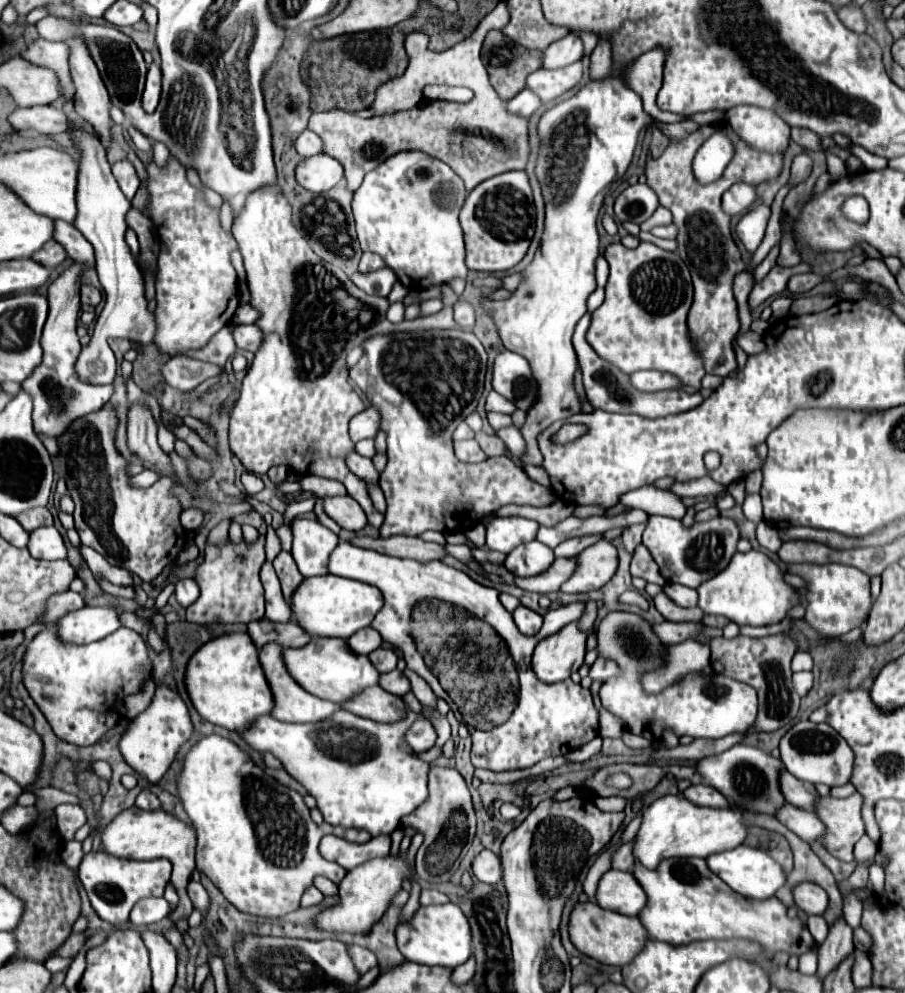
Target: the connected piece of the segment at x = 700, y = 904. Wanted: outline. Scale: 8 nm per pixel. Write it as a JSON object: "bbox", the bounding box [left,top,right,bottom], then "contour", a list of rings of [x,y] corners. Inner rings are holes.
{"bbox":[633,859,819,959],"contour":[[[667,859],[655,871],[645,869],[643,865],[635,863],[633,873],[635,873],[637,881],[641,883],[641,887],[645,889],[645,893],[649,893],[649,905],[643,909],[639,919],[643,921],[651,939],[665,941],[669,945],[685,945],[685,943],[691,943],[697,939],[699,941],[701,939],[747,939],[747,941],[757,943],[763,949],[763,953],[761,953],[763,959],[771,959],[779,951],[801,957],[803,953],[809,953],[809,951],[817,953],[817,949],[819,949],[819,945],[811,937],[807,925],[801,921],[801,917],[797,915],[791,919],[787,915],[787,907],[783,905],[783,901],[779,901],[777,897],[769,897],[765,901],[745,899],[743,895],[735,893],[729,885],[725,885],[707,867],[705,859]]]}

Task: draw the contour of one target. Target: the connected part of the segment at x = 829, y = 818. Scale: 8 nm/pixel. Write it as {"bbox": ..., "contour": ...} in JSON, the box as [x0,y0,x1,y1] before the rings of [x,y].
{"bbox":[817,793,865,861],"contour":[[[859,793],[847,799],[821,797],[817,801],[817,815],[827,827],[827,835],[821,843],[841,861],[853,859],[853,845],[865,835],[861,805],[863,797]]]}

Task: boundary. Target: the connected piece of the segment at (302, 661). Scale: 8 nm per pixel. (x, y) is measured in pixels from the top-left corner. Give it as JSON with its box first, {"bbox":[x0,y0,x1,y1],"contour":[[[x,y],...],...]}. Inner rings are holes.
{"bbox":[285,637,379,705],"contour":[[[313,637],[313,641],[301,649],[285,649],[285,665],[291,677],[309,693],[319,699],[329,699],[337,705],[351,701],[365,687],[379,685],[379,671],[373,667],[369,657],[355,655],[345,639]]]}

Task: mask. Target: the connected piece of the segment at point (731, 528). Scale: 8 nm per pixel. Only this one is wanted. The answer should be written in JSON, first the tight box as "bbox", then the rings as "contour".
{"bbox":[643,515,739,587],"contour":[[[651,515],[643,533],[643,545],[651,551],[655,563],[659,565],[665,581],[681,583],[685,587],[701,585],[703,581],[715,577],[725,569],[737,551],[735,545],[739,541],[739,529],[731,519],[715,517],[705,523],[695,523],[689,529],[681,525],[681,521],[661,515]]]}

